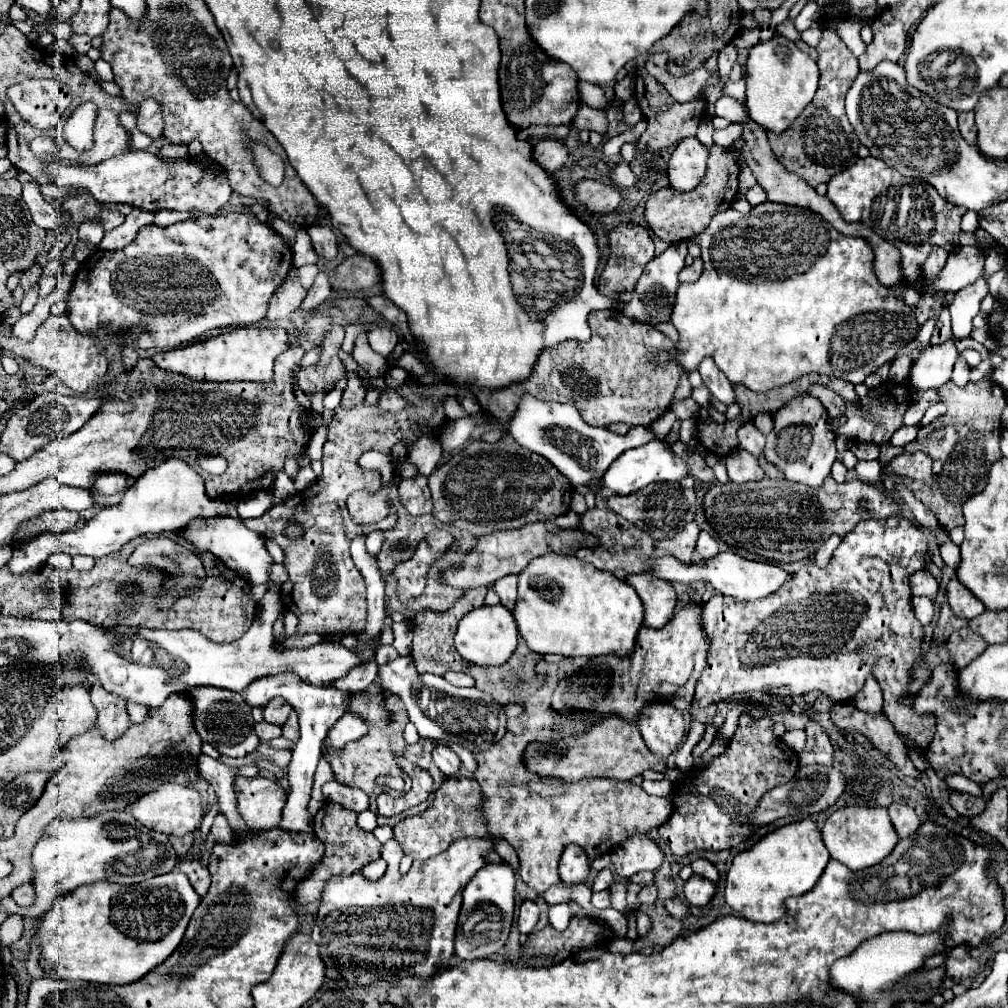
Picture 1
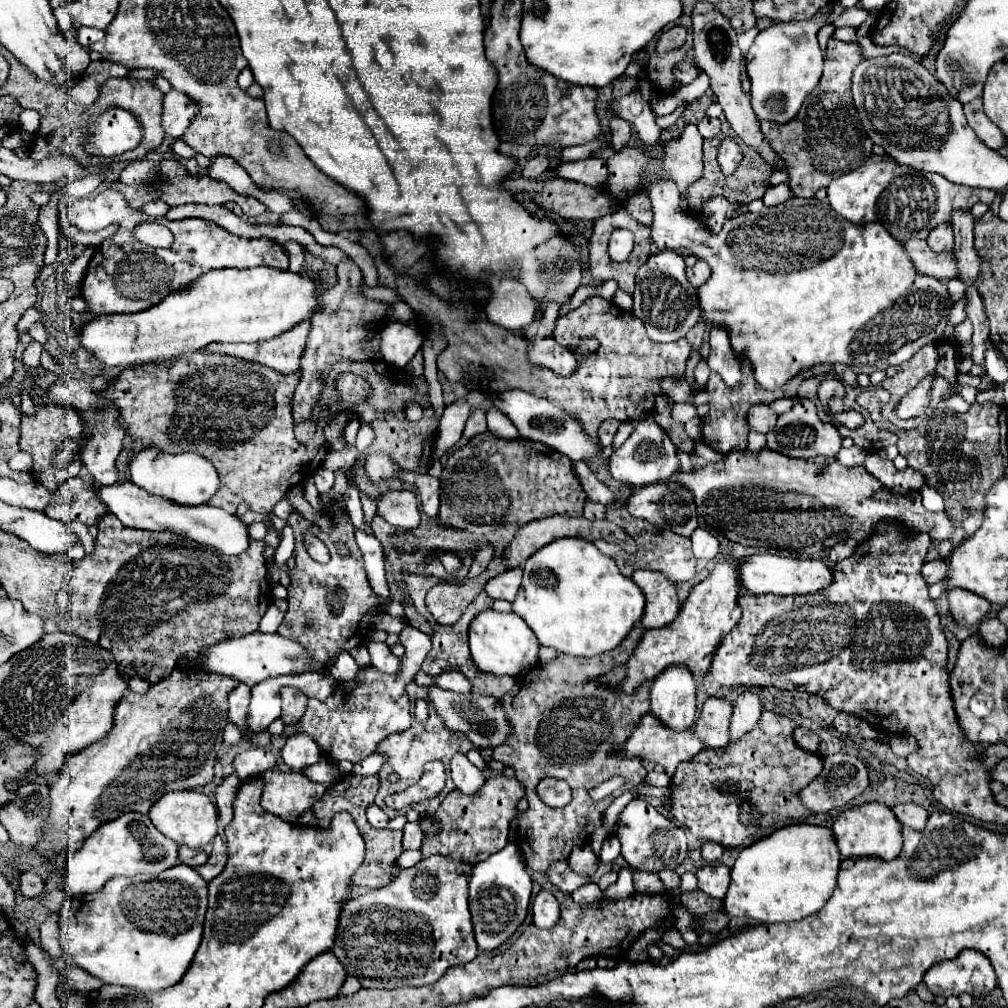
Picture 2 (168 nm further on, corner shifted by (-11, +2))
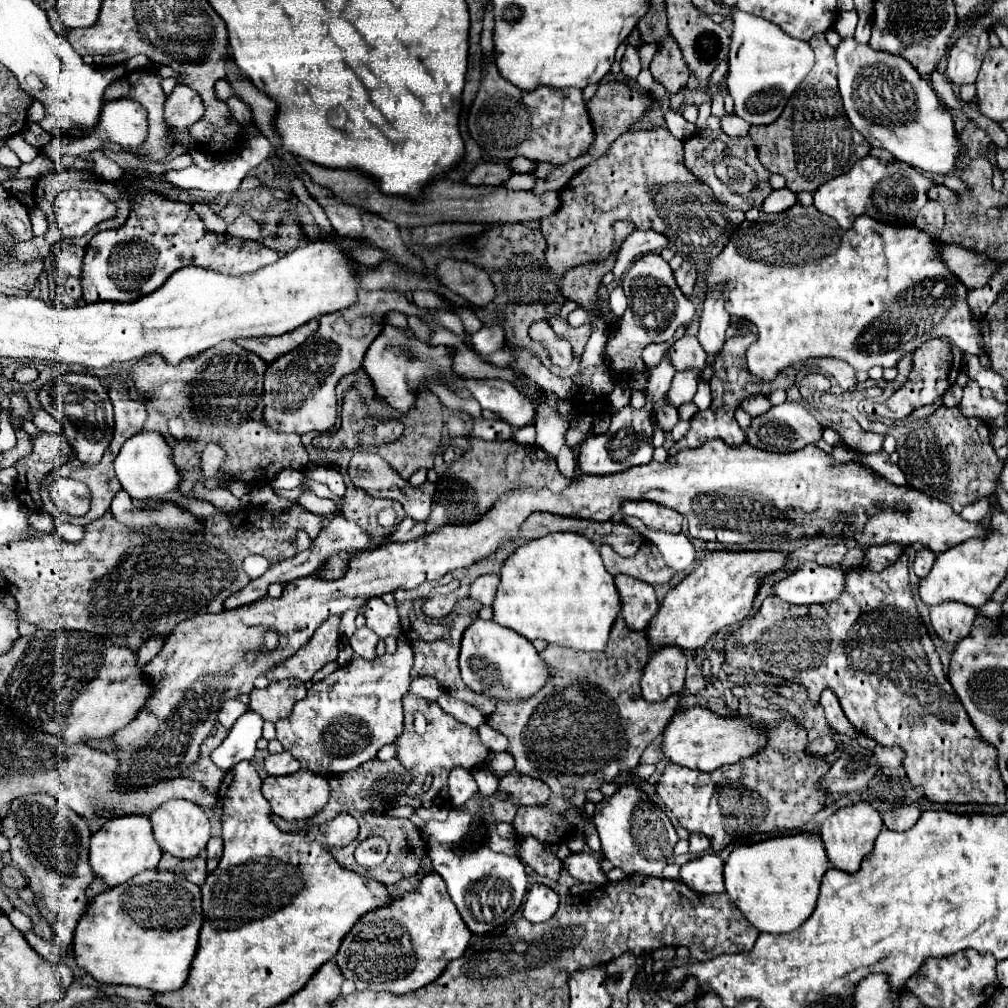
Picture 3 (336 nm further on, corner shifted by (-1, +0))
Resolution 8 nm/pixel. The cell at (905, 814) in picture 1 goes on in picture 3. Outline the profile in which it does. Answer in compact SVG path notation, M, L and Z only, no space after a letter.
M902 805L898 809L882 813L884 825L890 831L906 831L906 829L910 829L918 821L918 817L920 817L920 809L914 807L914 805Z

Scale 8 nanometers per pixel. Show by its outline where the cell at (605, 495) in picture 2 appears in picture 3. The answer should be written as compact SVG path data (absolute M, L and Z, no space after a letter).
M626 517L624 522L636 528L640 534L652 543L658 545L666 565L670 565L674 571L692 571L696 565L696 547L684 533L671 534L662 531L654 531L645 527L637 518Z

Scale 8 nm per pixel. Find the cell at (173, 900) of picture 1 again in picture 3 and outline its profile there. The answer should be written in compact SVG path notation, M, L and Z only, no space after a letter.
M142 871L122 885L116 885L92 899L84 915L74 929L74 961L80 969L92 975L100 983L108 985L132 985L150 989L156 993L168 993L180 989L190 971L190 963L198 949L198 931L202 925L200 887L180 879L174 871Z

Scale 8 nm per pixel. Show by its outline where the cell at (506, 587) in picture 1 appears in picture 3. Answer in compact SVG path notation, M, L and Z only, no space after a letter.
M480 575L472 583L472 599L478 599L482 605L492 605L492 599L496 599L498 581L498 575Z

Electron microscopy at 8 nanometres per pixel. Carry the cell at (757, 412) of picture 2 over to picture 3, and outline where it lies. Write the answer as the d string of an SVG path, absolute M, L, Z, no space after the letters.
M754 395L754 397L748 397L742 401L742 409L750 415L750 417L756 417L756 415L762 415L770 409L770 401L766 395Z

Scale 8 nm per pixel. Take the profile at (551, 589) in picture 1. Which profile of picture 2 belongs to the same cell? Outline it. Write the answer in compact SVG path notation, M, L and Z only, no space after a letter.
M580 537L558 539L544 549L538 549L524 563L524 575L516 599L512 601L512 611L518 613L526 625L534 631L540 645L554 647L558 653L576 655L576 657L596 657L606 651L612 651L622 643L628 631L640 621L646 599L642 591L634 585L632 579L624 577L616 563L600 553L592 541Z

